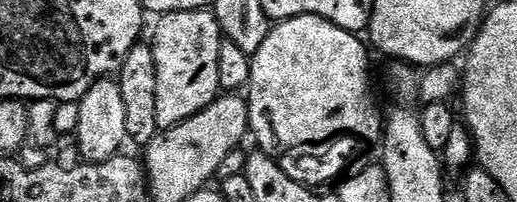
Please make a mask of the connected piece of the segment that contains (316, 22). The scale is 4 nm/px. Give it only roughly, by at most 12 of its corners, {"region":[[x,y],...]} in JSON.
{"region":[[274,23],[251,57],[249,130],[280,158],[380,141],[360,35]]}

